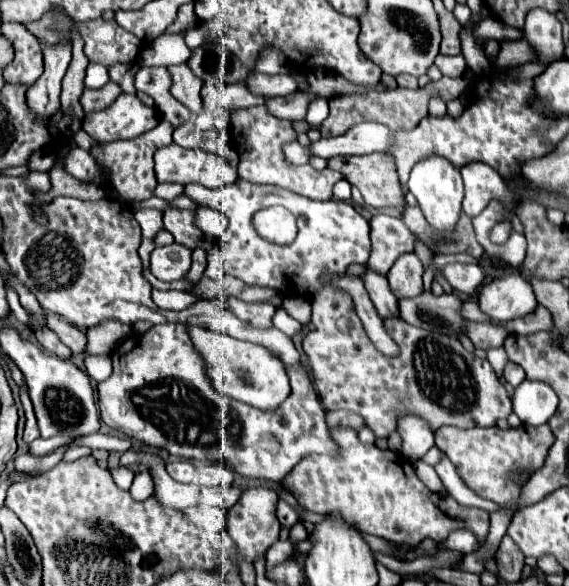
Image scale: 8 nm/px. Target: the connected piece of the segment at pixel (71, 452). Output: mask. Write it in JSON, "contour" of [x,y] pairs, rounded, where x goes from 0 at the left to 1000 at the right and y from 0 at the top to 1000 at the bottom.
{"contour":[[[125,761],[125,765],[114,771],[111,785],[114,785],[114,788],[125,788],[125,785],[135,785],[135,782],[156,778],[156,775],[160,775],[160,765],[153,765],[153,761]]]}

